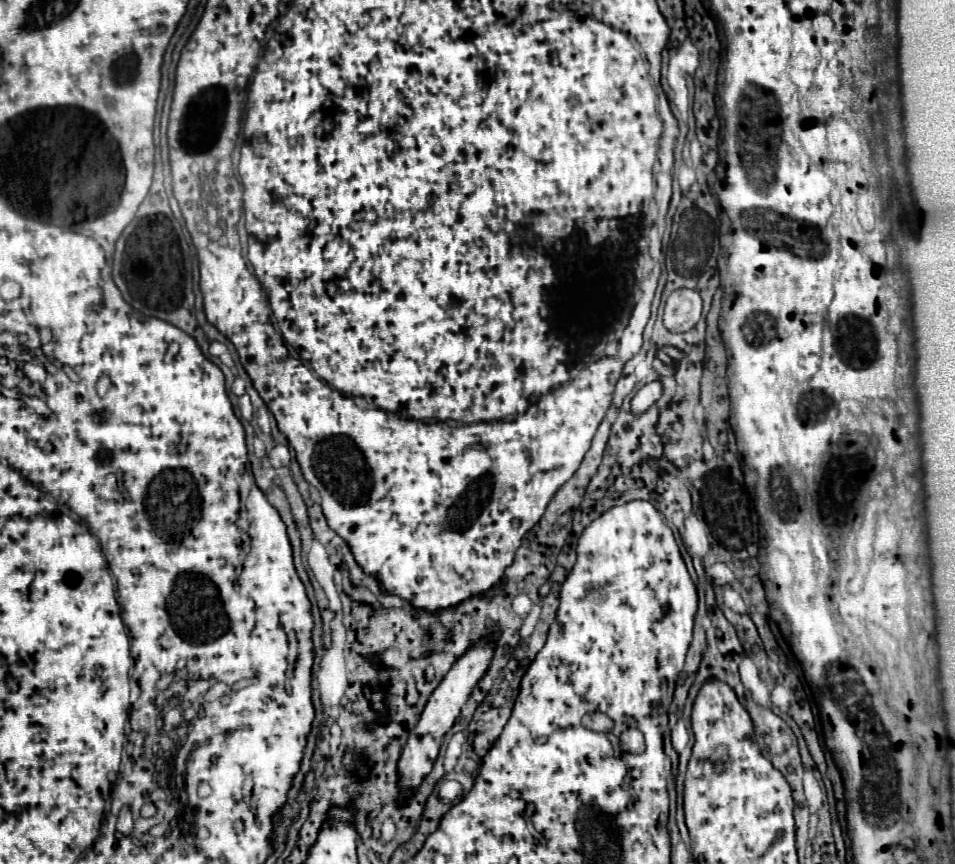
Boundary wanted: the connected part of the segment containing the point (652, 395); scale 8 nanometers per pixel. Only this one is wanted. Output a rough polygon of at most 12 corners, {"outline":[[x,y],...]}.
{"outline":[[660,381],[644,385],[632,397],[632,413],[646,413],[662,395]]}

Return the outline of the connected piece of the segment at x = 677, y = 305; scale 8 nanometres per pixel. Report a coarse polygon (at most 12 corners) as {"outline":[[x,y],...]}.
{"outline":[[676,289],[664,305],[664,327],[690,331],[702,315],[694,289]]}

